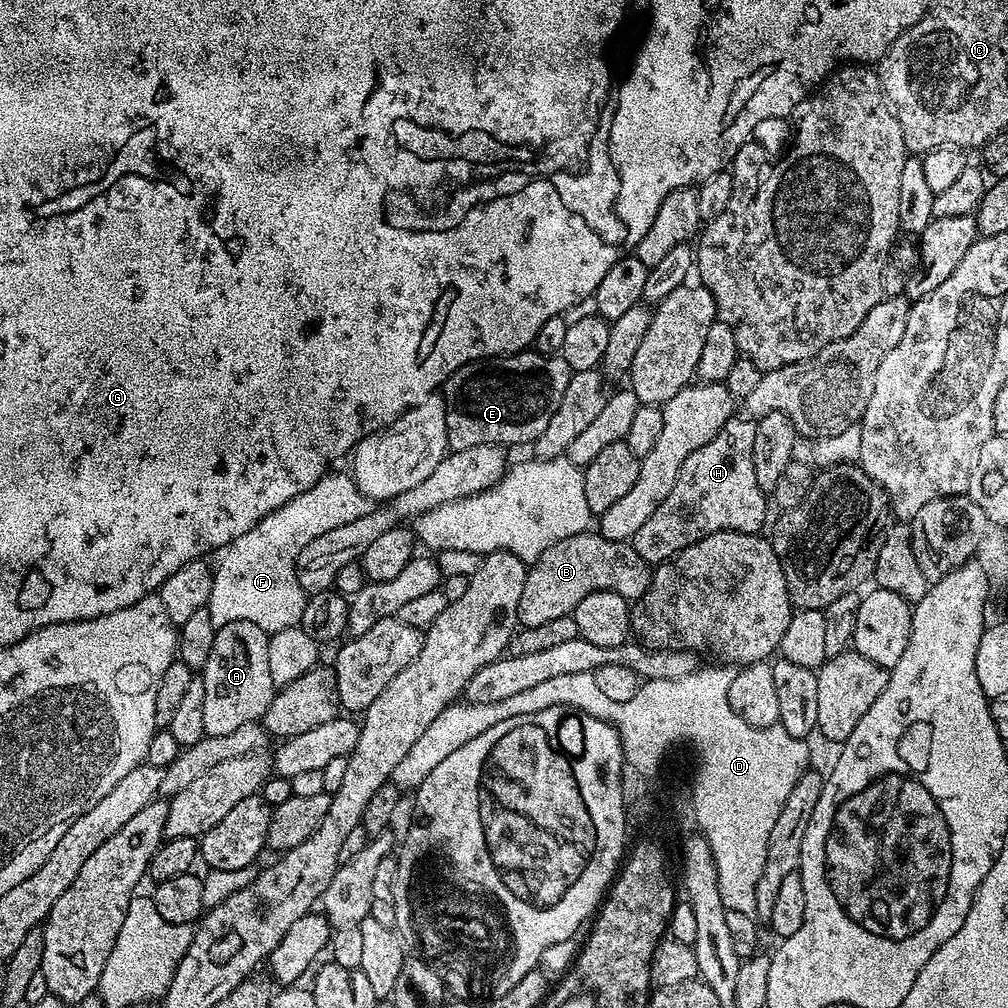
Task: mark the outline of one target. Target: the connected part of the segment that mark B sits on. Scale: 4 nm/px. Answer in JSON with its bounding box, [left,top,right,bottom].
[516,530,653,626]

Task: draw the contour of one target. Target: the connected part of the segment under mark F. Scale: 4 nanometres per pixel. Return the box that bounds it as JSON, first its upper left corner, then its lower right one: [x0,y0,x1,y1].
[207,471,374,634]

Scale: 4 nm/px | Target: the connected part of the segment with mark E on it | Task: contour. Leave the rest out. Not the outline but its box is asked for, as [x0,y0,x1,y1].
[442,350,572,452]

